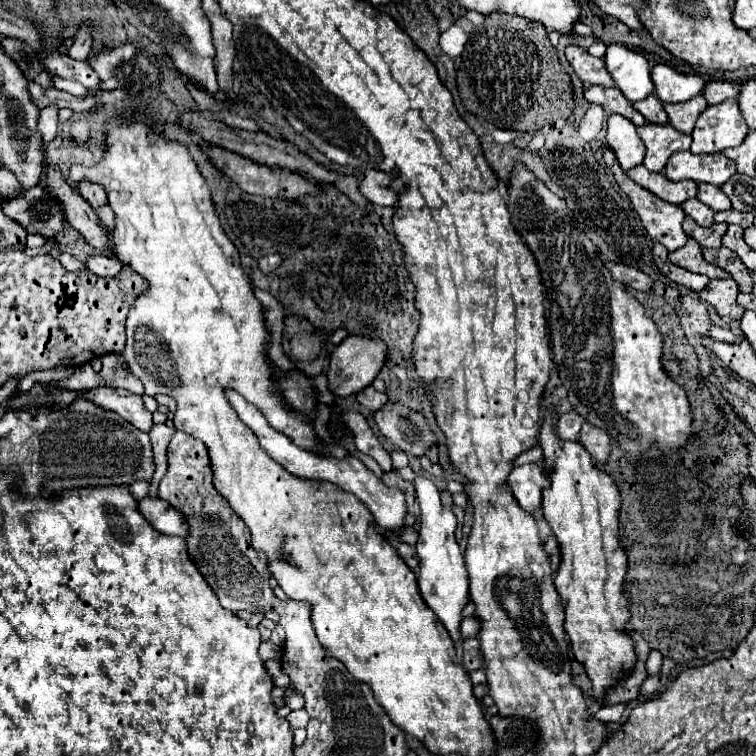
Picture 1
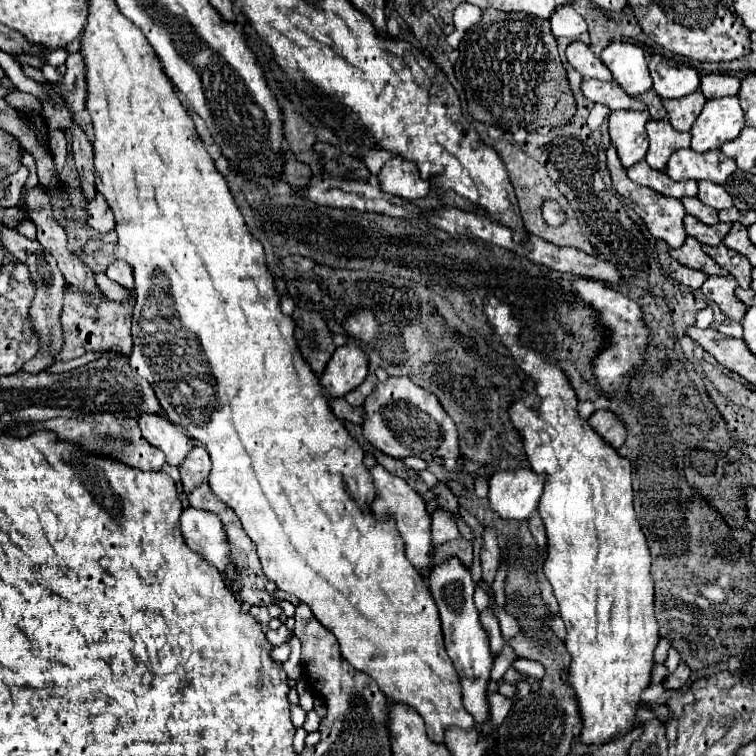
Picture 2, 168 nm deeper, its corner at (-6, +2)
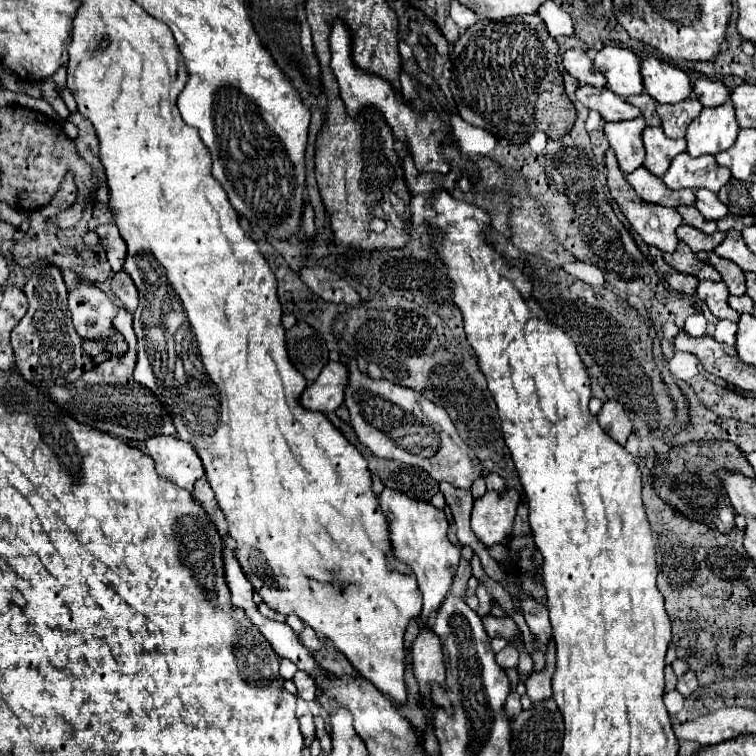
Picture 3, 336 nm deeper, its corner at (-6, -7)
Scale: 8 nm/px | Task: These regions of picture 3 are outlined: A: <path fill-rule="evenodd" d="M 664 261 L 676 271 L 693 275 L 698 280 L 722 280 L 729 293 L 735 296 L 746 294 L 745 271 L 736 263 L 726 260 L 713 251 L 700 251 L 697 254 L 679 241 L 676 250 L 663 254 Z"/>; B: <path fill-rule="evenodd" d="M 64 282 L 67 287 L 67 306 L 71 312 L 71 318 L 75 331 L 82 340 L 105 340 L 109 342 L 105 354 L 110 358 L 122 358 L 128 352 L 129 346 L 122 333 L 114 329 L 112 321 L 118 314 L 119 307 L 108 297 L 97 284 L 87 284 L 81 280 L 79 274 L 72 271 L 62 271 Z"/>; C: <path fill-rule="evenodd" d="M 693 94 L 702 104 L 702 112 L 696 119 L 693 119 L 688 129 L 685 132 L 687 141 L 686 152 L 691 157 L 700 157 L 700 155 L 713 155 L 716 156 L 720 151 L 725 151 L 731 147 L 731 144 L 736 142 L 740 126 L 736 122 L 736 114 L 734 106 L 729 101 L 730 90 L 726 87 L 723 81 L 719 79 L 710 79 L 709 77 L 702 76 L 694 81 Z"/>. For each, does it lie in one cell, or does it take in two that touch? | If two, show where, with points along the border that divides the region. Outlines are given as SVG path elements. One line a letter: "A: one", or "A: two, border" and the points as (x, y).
A: two, border (697, 254), (702, 261), (715, 268), (721, 279)
B: one
C: two, border (728, 101), (721, 102), (716, 106), (703, 108)

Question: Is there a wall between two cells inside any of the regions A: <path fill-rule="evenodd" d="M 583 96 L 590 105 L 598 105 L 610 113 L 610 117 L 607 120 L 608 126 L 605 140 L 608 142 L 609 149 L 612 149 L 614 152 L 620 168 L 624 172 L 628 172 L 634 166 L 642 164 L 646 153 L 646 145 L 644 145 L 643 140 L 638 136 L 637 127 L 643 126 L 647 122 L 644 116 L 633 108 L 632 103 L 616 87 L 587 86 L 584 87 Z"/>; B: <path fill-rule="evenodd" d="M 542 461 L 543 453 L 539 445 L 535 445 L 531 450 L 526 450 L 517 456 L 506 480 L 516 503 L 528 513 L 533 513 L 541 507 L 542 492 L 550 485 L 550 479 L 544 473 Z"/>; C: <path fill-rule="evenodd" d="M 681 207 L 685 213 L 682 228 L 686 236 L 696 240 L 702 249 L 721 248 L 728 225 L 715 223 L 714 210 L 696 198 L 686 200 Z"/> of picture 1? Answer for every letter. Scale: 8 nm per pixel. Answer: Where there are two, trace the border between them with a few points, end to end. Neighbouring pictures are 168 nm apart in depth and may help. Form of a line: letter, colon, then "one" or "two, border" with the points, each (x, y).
A: two, border (610, 114), (612, 112), (620, 113), (637, 126)
B: two, border (541, 463), (531, 462), (513, 467)
C: two, border (685, 215), (689, 215), (700, 225), (706, 226), (715, 223)

